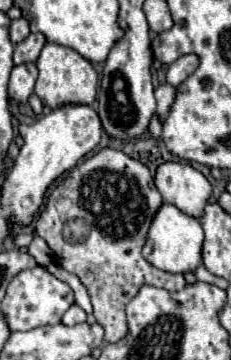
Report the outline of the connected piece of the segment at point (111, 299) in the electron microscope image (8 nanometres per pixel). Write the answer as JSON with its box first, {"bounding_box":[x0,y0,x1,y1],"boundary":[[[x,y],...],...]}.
{"bounding_box":[35,148,185,342],"boundary":[[[103,148],[103,150],[95,152],[91,158],[85,158],[83,162],[79,162],[51,190],[45,206],[37,214],[35,232],[51,248],[55,262],[63,270],[75,274],[87,288],[95,318],[105,328],[105,336],[103,336],[105,342],[117,342],[127,334],[125,306],[143,284],[153,284],[157,288],[165,288],[165,290],[183,288],[185,280],[181,274],[169,274],[169,272],[157,270],[141,256],[141,248],[145,246],[149,226],[151,226],[157,210],[161,208],[161,204],[163,204],[163,198],[161,198],[159,190],[155,188],[153,174],[149,172],[149,168],[145,164],[129,158],[121,150]]]}

